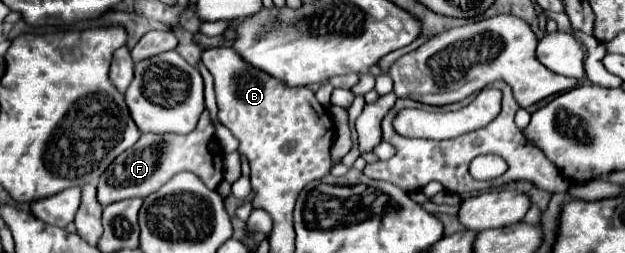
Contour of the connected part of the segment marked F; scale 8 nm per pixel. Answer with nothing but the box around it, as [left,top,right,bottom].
[96,111,224,205]

